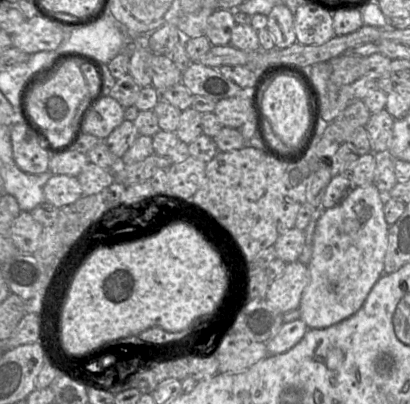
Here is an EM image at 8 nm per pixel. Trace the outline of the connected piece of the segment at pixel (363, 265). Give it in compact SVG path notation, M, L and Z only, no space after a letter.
M374 184L358 186L336 206L322 210L307 265L309 283L298 308L308 329L328 328L354 315L384 274L390 227L384 216L386 196Z

